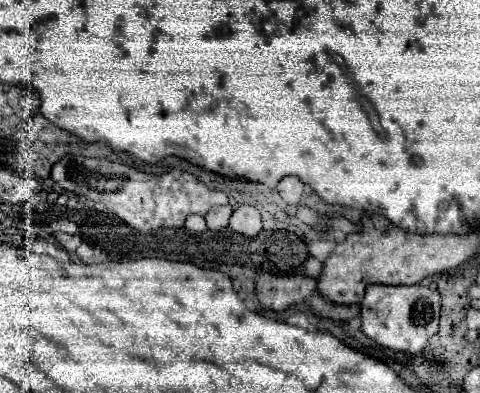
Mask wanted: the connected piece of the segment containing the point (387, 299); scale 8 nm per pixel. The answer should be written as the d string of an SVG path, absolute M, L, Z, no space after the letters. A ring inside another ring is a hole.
M368 284L366 296L360 304L360 314L362 314L362 330L372 340L392 350L420 354L426 348L428 340L438 332L440 292L424 284L416 286Z

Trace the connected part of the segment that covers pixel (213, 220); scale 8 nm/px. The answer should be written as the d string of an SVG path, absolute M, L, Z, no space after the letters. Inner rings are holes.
M214 206L212 210L208 210L206 214L206 224L208 230L222 230L228 226L228 218L232 214L232 206Z

